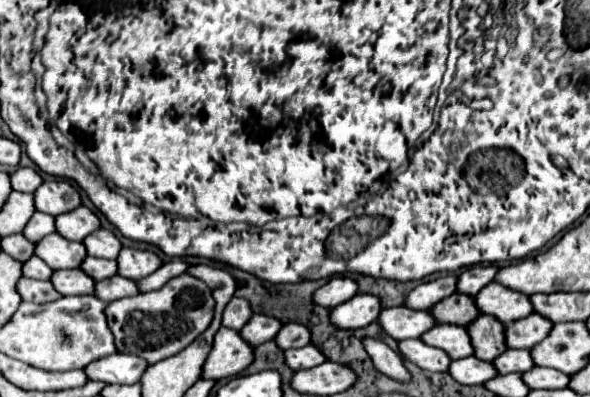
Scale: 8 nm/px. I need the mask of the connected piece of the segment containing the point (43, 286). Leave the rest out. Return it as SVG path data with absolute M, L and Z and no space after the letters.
M20 278L18 280L18 294L22 294L22 300L28 302L50 302L56 296L56 290L52 290L48 280L30 280L30 278Z

